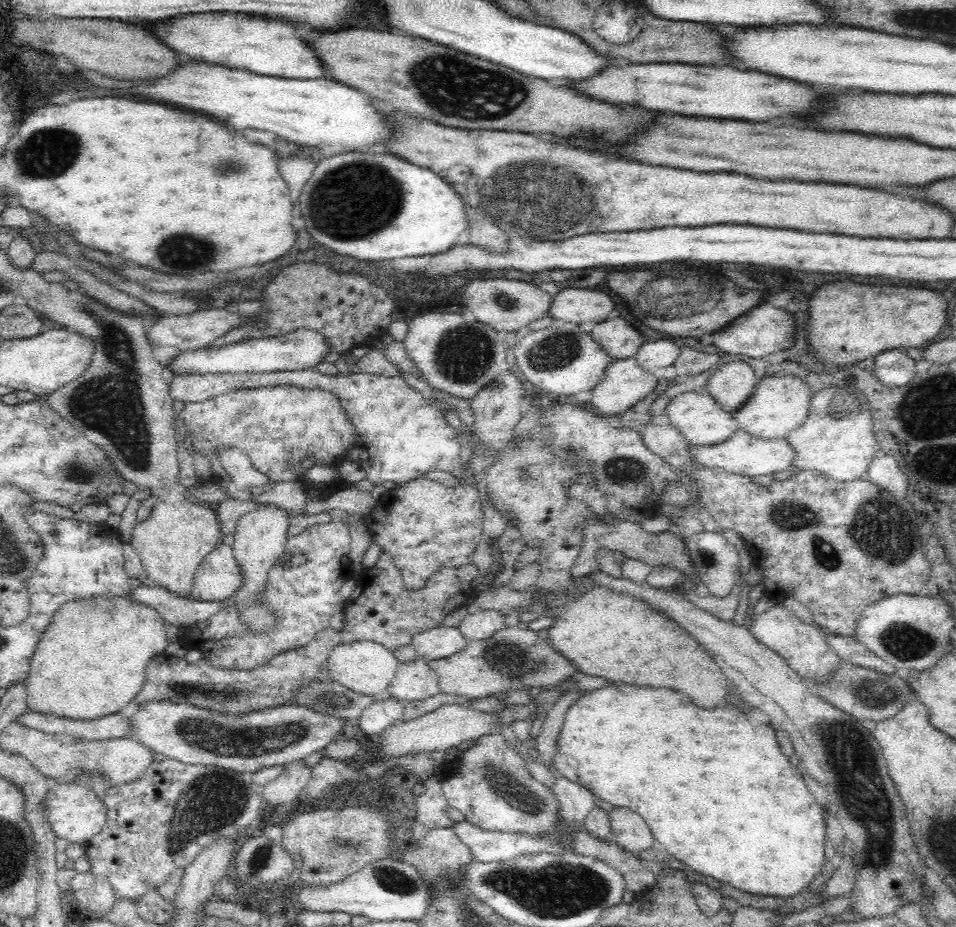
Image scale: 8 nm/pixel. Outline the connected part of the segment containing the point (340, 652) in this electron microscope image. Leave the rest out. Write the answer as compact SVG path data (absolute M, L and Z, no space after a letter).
M371 640L348 641L336 645L328 658L328 671L332 680L354 692L368 696L384 695L396 675L399 662L392 651Z

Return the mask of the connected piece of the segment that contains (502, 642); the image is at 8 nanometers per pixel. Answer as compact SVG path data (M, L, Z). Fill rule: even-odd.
M518 625L513 627L504 627L497 630L486 640L471 640L468 644L456 654L430 660L428 667L436 672L439 677L440 691L446 694L468 696L470 698L482 698L490 694L505 693L513 690L526 691L528 688L534 691L550 689L552 686L558 686L560 682L575 679L578 676L576 666L572 660L567 660L560 651L552 647L552 641L548 640L544 634L530 629L522 629Z

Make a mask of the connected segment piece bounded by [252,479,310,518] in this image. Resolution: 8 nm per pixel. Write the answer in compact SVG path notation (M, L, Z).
M299 479L280 480L272 484L272 488L262 494L253 496L256 502L274 503L289 512L291 518L296 518L306 510L306 504L310 498L304 493L302 481Z

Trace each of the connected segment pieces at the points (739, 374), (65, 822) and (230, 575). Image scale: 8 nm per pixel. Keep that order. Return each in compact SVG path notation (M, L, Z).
M728 360L728 364L717 366L706 384L708 394L731 413L742 408L756 385L754 368L740 360Z
M84 782L51 784L44 798L45 816L56 838L66 839L68 843L86 843L106 824L107 812L102 799Z
M221 543L204 558L192 583L192 599L223 601L241 590L243 571L234 559L233 548Z

